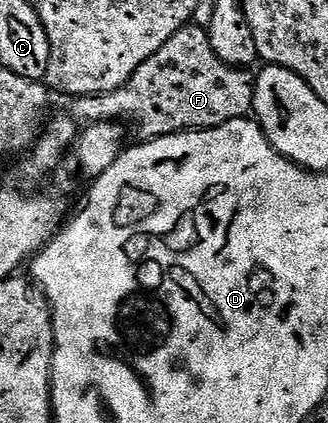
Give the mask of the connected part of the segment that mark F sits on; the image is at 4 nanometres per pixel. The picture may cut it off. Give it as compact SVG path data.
M188 24L176 32L173 36L169 36L169 40L165 40L165 45L161 48L157 48L157 52L153 56L149 56L149 60L145 60L145 64L141 64L141 68L137 68L137 72L133 72L133 76L127 83L124 84L121 88L117 88L113 92L105 92L104 94L91 94L87 98L76 98L74 99L73 105L75 105L75 111L73 111L74 117L76 119L82 120L84 123L90 124L92 122L113 122L116 120L128 120L127 118L131 118L130 125L133 127L135 125L135 130L140 135L138 136L140 139L146 140L149 138L160 138L161 136L165 136L166 134L180 134L183 130L206 130L208 126L220 126L221 124L225 124L229 120L237 120L238 118L245 118L248 117L254 111L255 108L255 79L252 77L250 73L246 69L237 67L237 66L230 66L229 64L225 64L225 60L221 60L221 56L217 56L217 52L213 52L213 44L209 44L209 36L207 35L206 29L203 29L200 26L194 24Z

